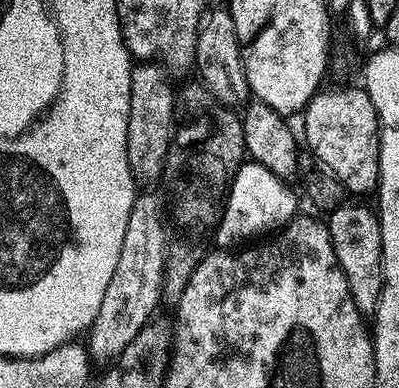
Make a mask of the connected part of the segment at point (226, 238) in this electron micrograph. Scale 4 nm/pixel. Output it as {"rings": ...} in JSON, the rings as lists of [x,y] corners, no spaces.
{"rings":[[[253,162],[243,163],[242,167],[238,169],[238,173],[234,175],[234,180],[230,184],[230,191],[226,193],[222,214],[219,216],[217,225],[213,229],[212,240],[214,236],[215,242],[218,243],[215,245],[219,249],[226,250],[233,245],[230,244],[233,240],[246,240],[242,242],[250,242],[258,238],[253,238],[253,236],[258,236],[261,232],[271,231],[270,233],[273,233],[275,230],[281,229],[283,226],[289,224],[299,211],[299,197],[296,195],[296,192],[296,197],[294,197],[293,190],[286,184],[289,183],[283,177],[272,174],[272,170],[268,170],[262,164]]]}

